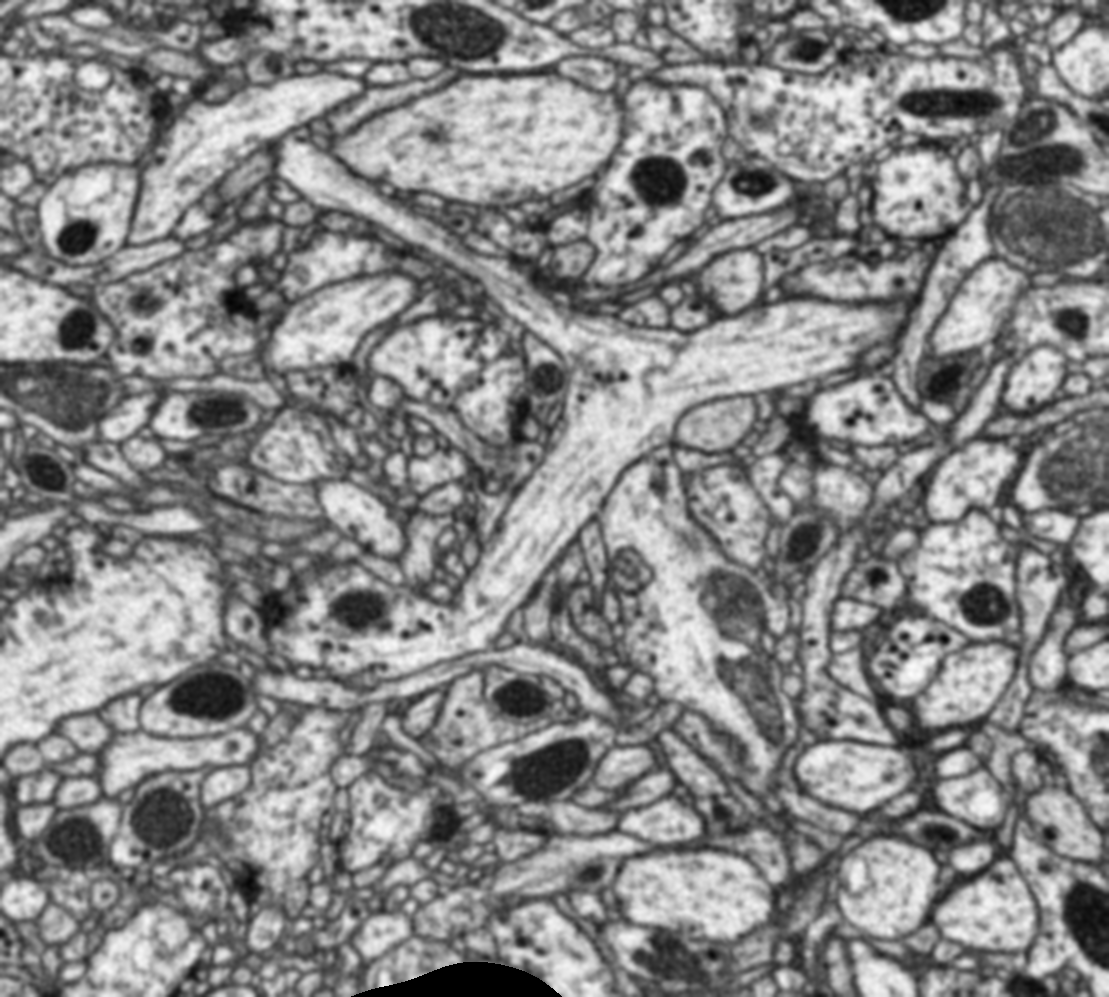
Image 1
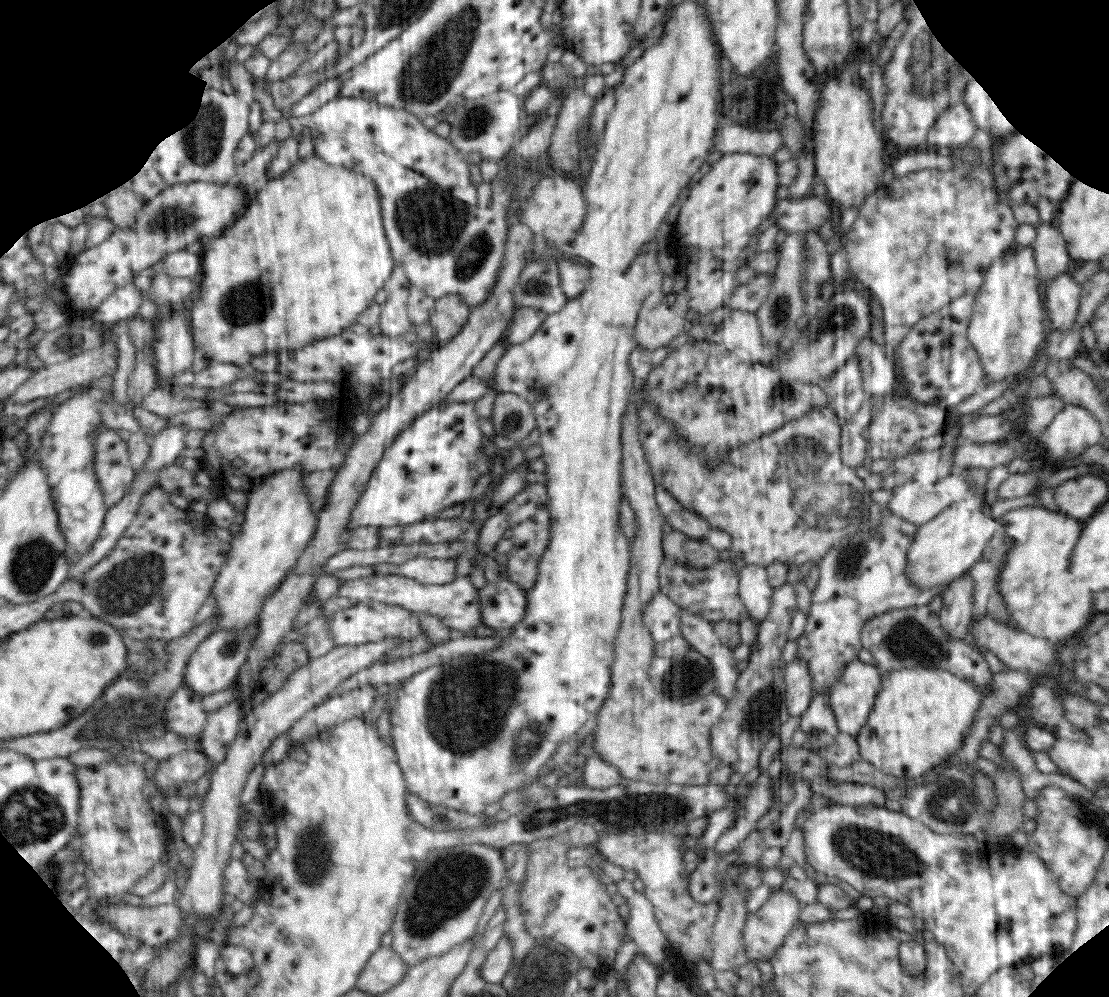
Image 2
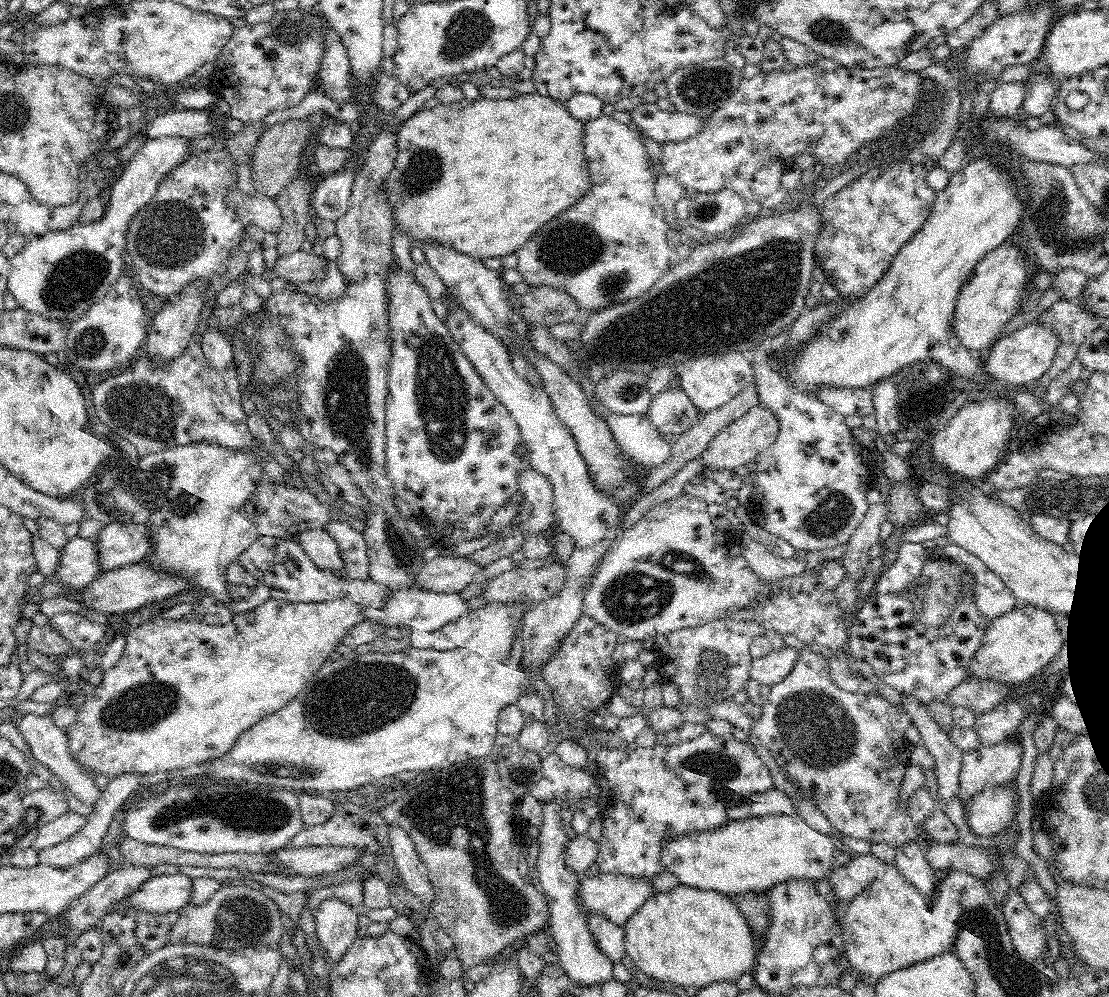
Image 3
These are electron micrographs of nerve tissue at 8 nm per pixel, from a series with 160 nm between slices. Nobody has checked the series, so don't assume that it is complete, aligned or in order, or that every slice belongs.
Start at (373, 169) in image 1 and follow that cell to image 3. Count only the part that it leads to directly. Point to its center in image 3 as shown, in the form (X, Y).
(482, 176)

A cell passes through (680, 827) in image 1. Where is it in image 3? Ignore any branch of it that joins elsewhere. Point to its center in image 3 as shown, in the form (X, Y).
(618, 898)

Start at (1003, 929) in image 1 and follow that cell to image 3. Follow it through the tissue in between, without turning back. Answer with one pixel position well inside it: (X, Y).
(938, 990)

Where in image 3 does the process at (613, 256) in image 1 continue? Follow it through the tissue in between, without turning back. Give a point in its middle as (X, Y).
(608, 250)

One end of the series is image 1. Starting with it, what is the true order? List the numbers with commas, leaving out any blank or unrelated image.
1, 2, 3

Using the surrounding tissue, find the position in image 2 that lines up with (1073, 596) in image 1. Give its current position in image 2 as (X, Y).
(1009, 185)

